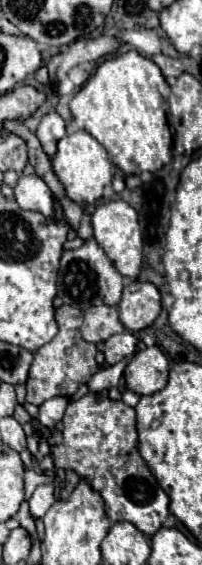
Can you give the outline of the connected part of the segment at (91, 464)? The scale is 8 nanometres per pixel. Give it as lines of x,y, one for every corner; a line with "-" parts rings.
89,392
81,400
69,402
63,424
63,444
51,448
55,466
73,468
85,478
103,496
111,522
131,522
145,536
153,536
169,516
169,496
163,490
157,496
159,484
139,456
135,410
121,400
97,400
97,394

